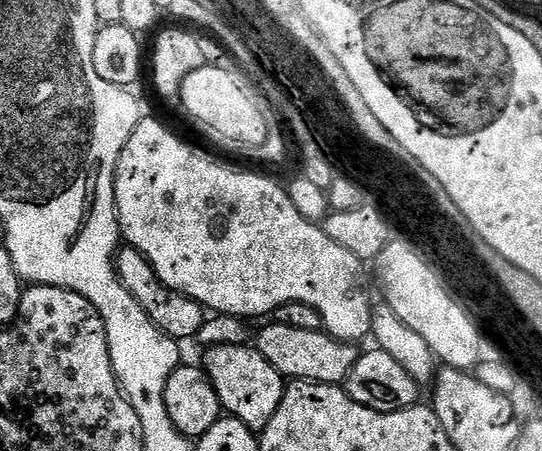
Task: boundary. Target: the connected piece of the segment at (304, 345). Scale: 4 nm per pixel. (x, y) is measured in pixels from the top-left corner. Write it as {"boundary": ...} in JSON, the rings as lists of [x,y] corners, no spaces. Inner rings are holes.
{"boundary":[[[269,323],[254,337],[254,348],[261,353],[285,379],[292,381],[317,381],[323,385],[340,385],[347,382],[358,356],[353,342],[339,341],[326,331],[302,331],[302,327],[286,327]]]}

